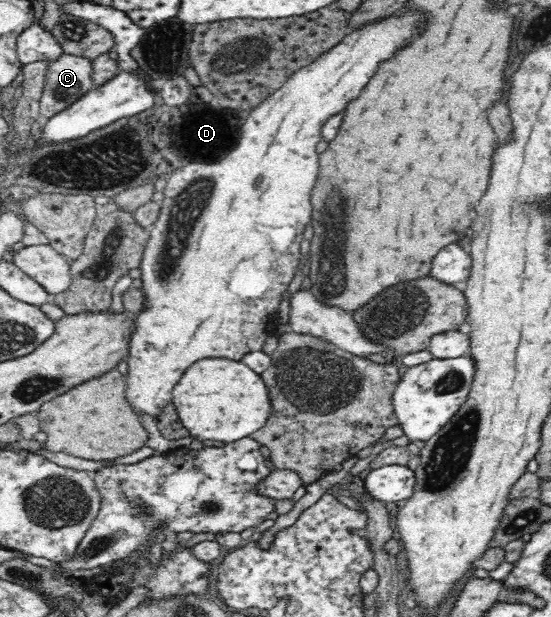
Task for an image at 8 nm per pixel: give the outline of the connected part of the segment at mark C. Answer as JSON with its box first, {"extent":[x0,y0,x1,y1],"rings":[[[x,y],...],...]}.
{"extent":[39,54,94,118],"rings":[[[72,54],[58,55],[45,74],[39,111],[50,118],[77,100],[94,86],[91,83],[91,59]]]}

